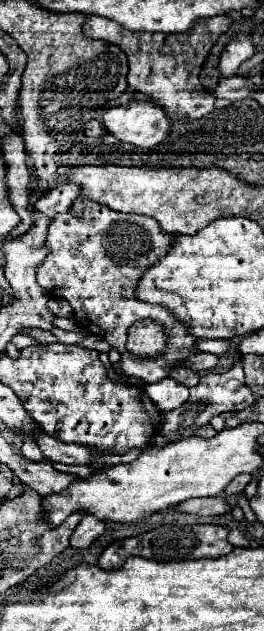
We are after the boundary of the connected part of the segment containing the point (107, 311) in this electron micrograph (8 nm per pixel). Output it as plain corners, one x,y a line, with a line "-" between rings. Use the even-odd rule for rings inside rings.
87,200
83,216
77,216
73,210
69,210
51,220
47,232
47,246
51,252
37,268
39,286
45,288
49,296
65,298
73,306
73,318
77,326
85,332
105,338
109,346
121,354
121,374
135,376
145,384
167,378
171,372
181,368
187,358
199,354
199,338
195,338
187,324
175,318
169,308
135,298
141,276
157,262
157,258
169,252
169,246
175,244
175,238
175,234
163,232
157,220
151,216
125,214
-
141,318
153,318
161,322
171,336
163,356
157,360
137,360
125,348
127,328

